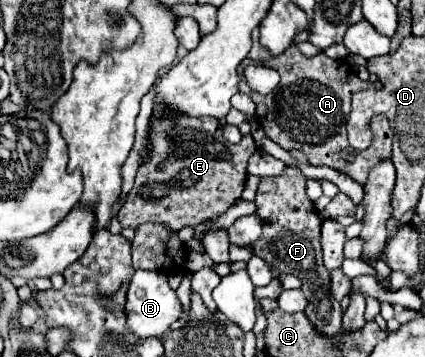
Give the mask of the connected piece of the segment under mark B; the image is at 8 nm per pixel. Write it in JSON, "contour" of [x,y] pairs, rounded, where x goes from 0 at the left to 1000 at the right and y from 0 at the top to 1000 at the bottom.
{"contour":[[[318,759],[313,765],[313,782],[308,782],[304,815],[299,815],[294,866],[299,866],[299,910],[304,910],[304,922],[318,938],[327,938],[332,950],[379,944],[431,882],[426,843],[416,838],[412,815],[398,804],[393,770],[369,765],[369,759]]]}

